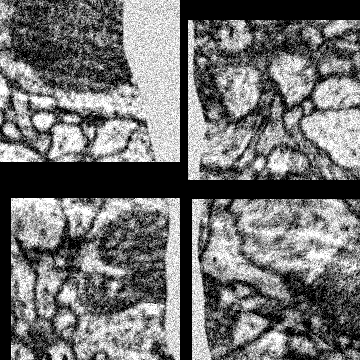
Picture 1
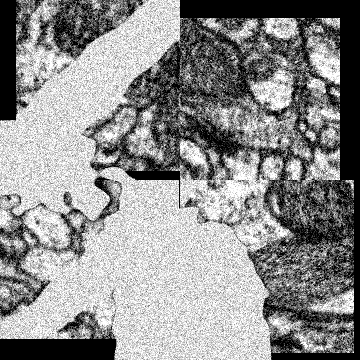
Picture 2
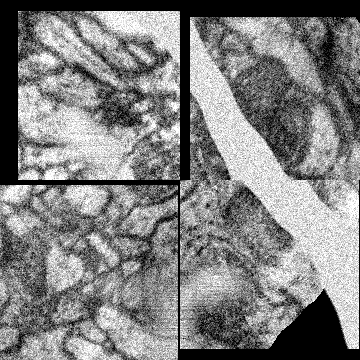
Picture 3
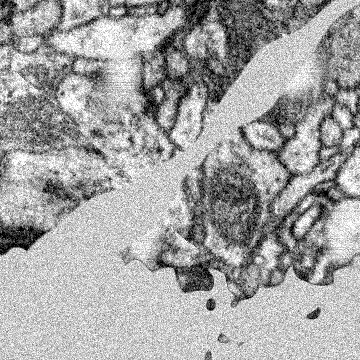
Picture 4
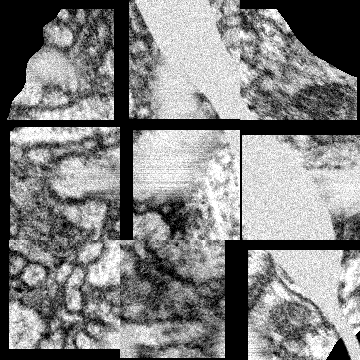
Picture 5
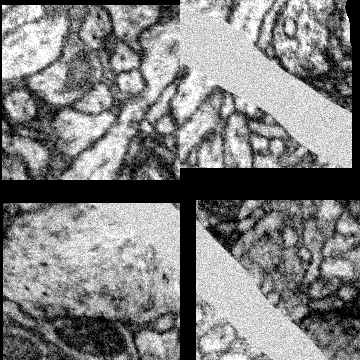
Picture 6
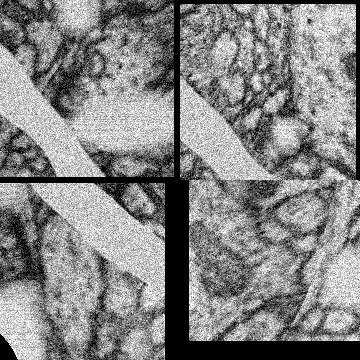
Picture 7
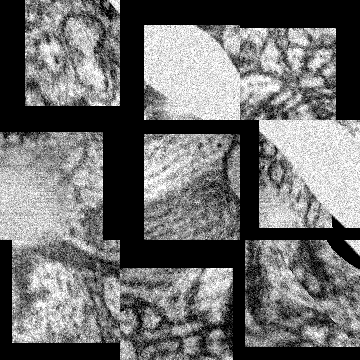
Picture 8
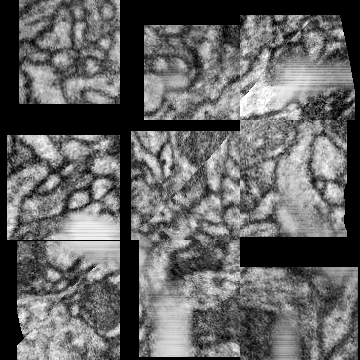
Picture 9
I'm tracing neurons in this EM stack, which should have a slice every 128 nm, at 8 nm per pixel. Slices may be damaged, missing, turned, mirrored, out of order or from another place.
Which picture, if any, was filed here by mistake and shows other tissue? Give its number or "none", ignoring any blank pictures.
9

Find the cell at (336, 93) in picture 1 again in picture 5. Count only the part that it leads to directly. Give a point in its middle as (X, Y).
(90, 113)

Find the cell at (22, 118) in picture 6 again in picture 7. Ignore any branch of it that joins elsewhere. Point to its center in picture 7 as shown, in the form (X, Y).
(137, 199)

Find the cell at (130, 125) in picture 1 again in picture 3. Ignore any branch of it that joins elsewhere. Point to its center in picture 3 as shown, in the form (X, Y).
(90, 198)

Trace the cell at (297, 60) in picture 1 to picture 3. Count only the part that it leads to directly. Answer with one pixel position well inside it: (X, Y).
(35, 356)

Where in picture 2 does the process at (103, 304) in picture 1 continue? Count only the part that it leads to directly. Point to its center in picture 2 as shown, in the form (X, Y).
(168, 129)

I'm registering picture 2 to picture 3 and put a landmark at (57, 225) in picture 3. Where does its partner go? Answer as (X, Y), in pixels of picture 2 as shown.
(238, 123)

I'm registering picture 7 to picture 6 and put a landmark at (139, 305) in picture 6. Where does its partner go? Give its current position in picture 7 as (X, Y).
(243, 245)

